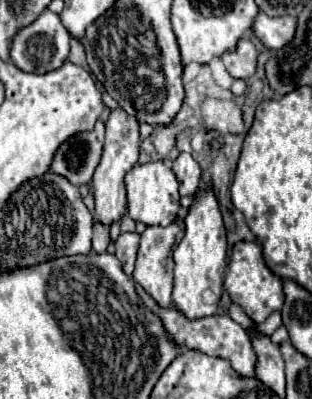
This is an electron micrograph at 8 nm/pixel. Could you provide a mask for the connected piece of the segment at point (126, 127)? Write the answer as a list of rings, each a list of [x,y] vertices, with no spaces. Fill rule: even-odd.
[[[120,108],[110,110],[110,118],[106,120],[106,140],[104,140],[104,154],[94,172],[94,198],[96,198],[96,220],[102,224],[112,224],[114,220],[126,214],[126,188],[124,176],[126,172],[138,162],[138,148],[140,148],[140,132],[138,120],[126,114]]]

